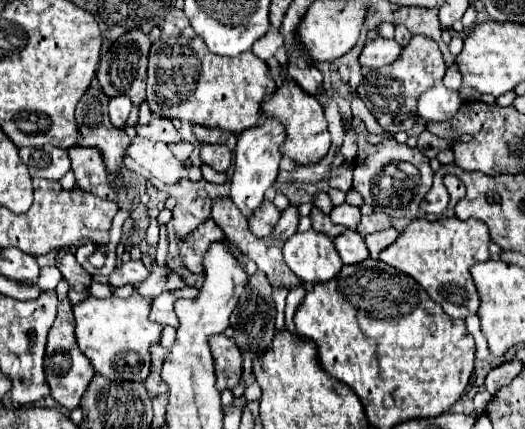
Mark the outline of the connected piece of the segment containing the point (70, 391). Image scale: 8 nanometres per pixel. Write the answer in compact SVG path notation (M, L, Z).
M60 281L56 287L58 293L58 315L56 321L48 333L48 343L46 343L46 359L44 359L44 371L46 371L46 381L52 389L52 397L66 409L74 409L78 407L92 375L94 369L90 365L90 361L84 357L84 353L80 353L78 345L76 345L76 337L72 333L72 303L68 301L68 283Z

